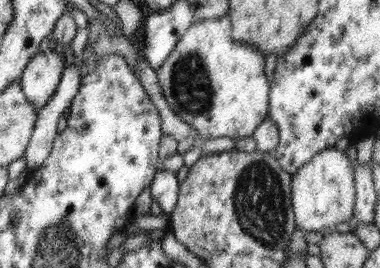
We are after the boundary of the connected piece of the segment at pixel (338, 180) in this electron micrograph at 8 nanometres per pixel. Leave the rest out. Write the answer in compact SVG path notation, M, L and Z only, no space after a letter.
M337 148L326 149L312 157L306 165L291 177L291 204L295 205L296 225L303 232L326 232L326 227L334 227L338 223L344 223L352 217L354 207L354 167L352 161L344 150Z

